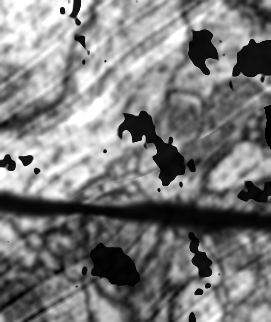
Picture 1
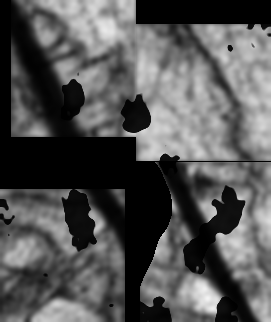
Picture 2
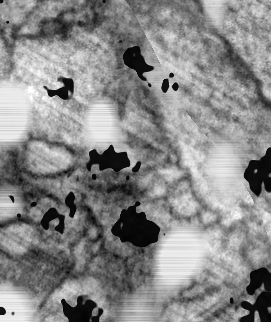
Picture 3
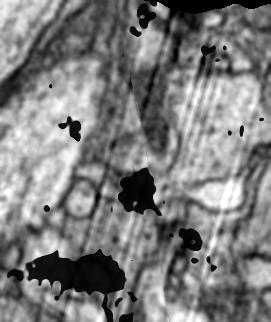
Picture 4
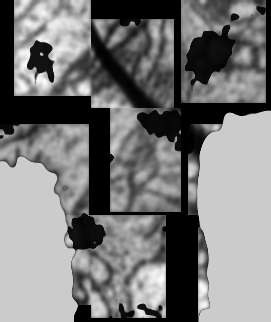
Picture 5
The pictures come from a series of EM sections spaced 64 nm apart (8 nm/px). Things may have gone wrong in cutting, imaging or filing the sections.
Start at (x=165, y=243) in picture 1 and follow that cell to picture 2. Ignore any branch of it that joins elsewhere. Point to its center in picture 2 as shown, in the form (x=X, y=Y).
(x=94, y=288)

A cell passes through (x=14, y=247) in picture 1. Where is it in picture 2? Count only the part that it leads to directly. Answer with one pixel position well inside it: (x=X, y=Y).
(x=88, y=117)

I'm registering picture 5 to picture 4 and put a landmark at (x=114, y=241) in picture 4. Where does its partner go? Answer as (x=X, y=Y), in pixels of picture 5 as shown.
(x=110, y=239)

